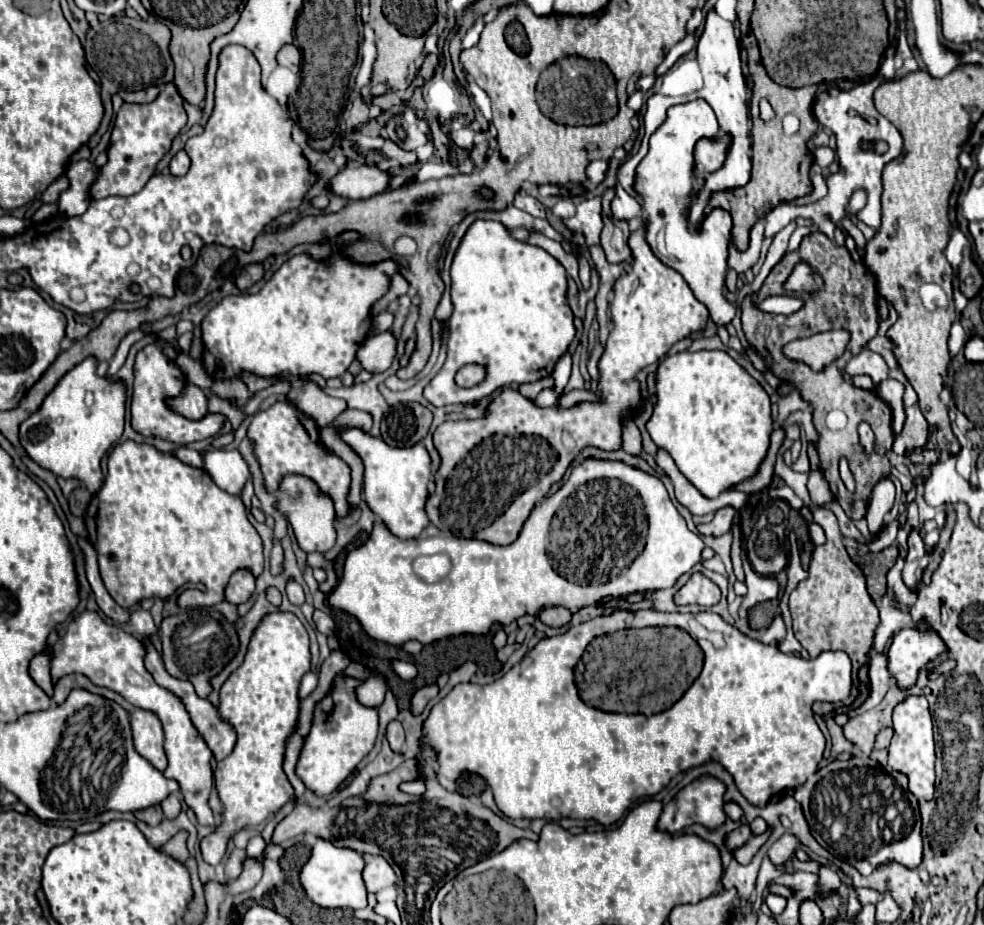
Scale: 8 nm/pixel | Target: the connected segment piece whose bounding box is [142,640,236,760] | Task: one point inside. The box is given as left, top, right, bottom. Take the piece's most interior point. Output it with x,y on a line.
220,735

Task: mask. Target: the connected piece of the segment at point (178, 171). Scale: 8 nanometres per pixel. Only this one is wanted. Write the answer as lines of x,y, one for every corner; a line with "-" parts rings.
180,150
170,162
170,172
174,176
184,176
188,172
188,168
190,168
190,158
188,158
188,154
184,150

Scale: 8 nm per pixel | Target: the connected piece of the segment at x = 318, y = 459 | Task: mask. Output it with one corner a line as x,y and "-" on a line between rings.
276,402
268,410
260,410
254,414
250,426
248,426
248,440
252,442
254,454
258,458
264,486
268,492
276,494
280,480
284,476
292,474
304,474
312,478
318,486
318,490
332,498
336,518
344,518
352,512
352,506
348,502
350,494
350,468
348,464
338,458
332,450
328,450
320,442
320,428
312,418
308,418
302,410
292,406
290,402

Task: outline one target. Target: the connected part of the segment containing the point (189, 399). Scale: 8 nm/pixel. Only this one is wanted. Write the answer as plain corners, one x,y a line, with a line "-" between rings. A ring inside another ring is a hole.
186,384
180,400
168,400
168,406
176,408
176,412
180,412
182,416
198,420
200,416
204,416
204,412
208,412
208,396
202,388

